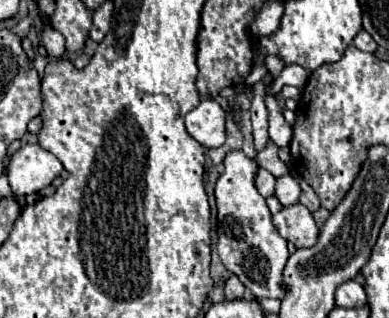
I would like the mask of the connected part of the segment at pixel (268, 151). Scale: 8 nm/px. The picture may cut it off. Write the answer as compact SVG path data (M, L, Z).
M268 141L266 149L262 149L262 151L258 153L258 165L264 167L266 171L270 171L274 177L282 177L282 175L288 173L288 167L280 161L280 157L278 157L278 147L276 147L272 141Z

